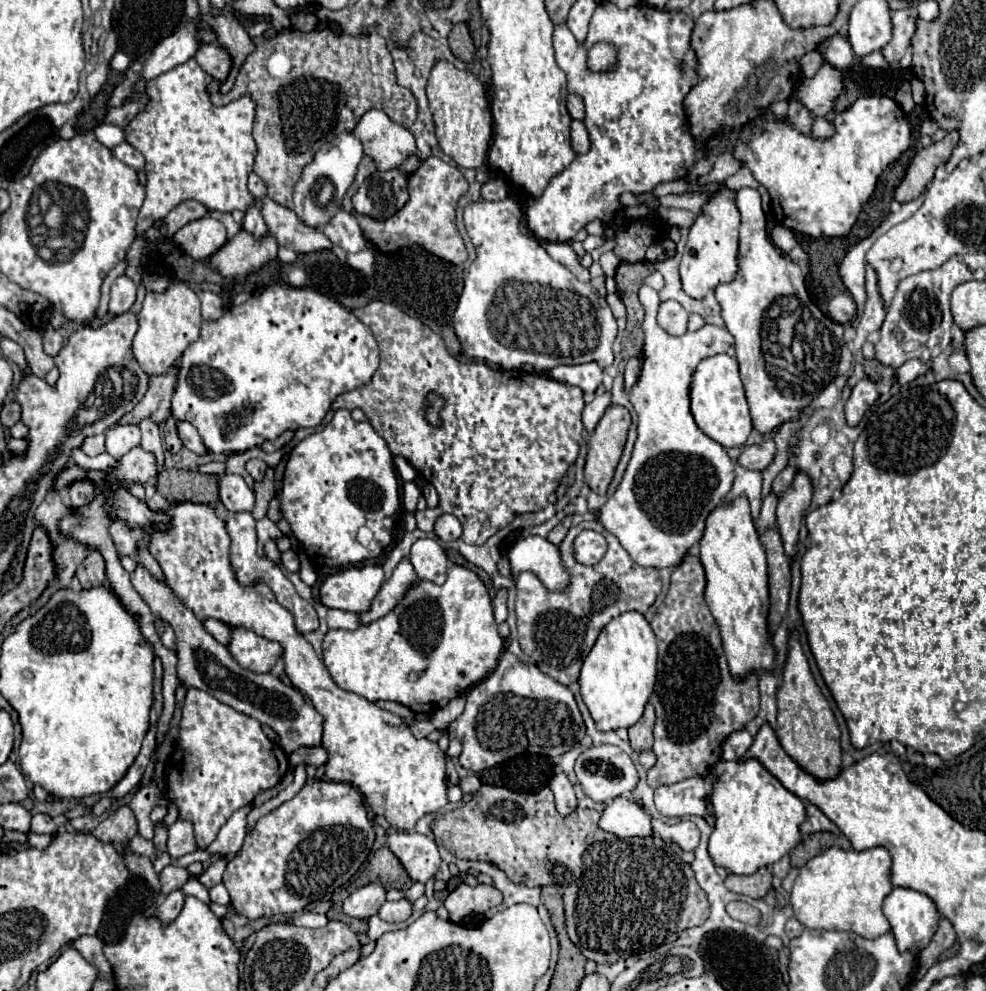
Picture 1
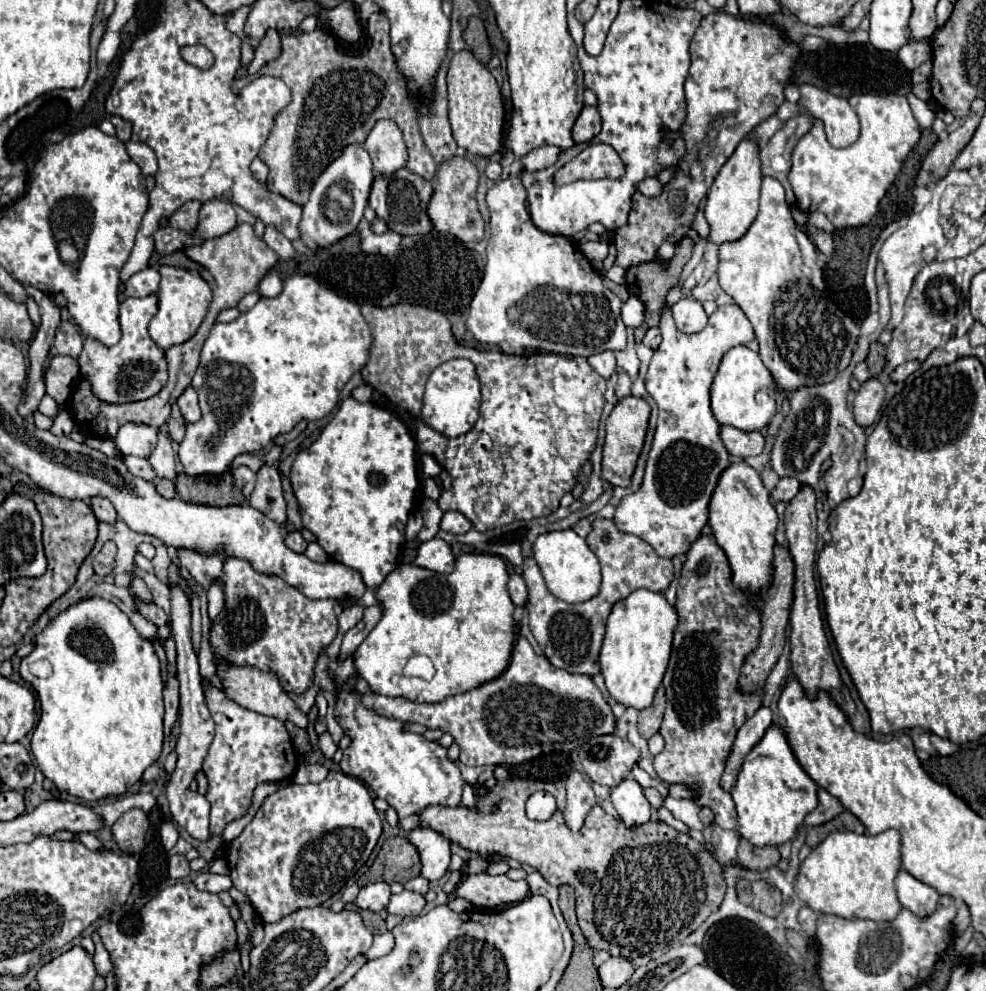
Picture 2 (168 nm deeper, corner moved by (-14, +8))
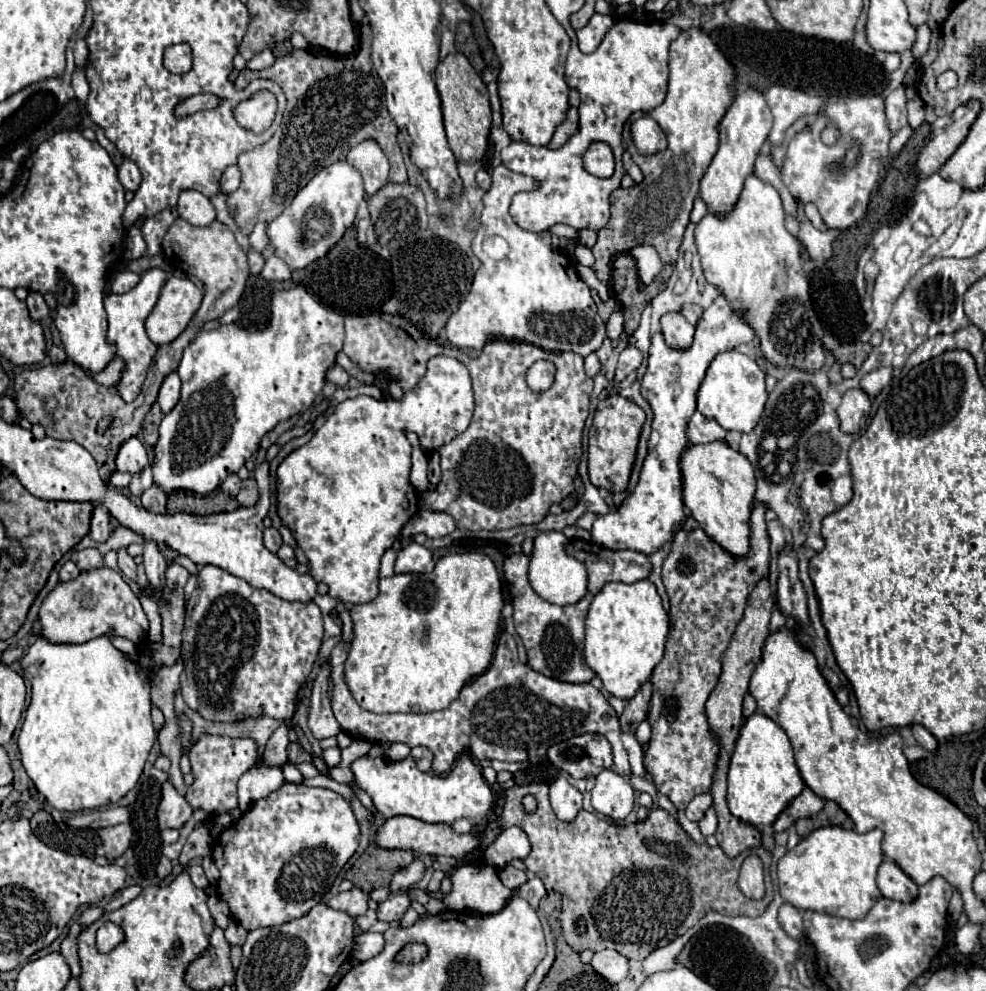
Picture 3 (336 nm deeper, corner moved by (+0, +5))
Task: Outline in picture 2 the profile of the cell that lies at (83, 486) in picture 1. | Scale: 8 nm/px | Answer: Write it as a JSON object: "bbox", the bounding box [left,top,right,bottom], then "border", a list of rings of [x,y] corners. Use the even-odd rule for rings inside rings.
{"bbox":[89,496,117,524],"border":[[[95,496],[95,498],[89,500],[89,504],[91,504],[97,520],[107,522],[107,524],[115,524],[117,522],[117,512],[115,512],[115,508],[113,508],[113,504],[109,500]]]}

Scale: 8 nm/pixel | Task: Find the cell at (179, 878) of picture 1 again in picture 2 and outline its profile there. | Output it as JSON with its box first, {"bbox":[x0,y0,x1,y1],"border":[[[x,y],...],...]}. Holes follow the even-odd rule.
{"bbox":[169,856,191,880],"border":[[[171,856],[169,858],[169,876],[173,880],[187,878],[189,874],[191,874],[191,868],[189,868],[189,862],[185,860],[185,856]]]}

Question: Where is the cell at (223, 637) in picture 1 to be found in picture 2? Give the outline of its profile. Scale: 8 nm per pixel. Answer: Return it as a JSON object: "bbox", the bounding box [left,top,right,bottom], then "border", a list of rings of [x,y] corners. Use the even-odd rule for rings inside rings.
{"bbox":[207,580,223,620],"border":[[[213,580],[207,588],[207,600],[209,600],[209,616],[215,620],[215,616],[223,608],[223,588],[217,580]]]}

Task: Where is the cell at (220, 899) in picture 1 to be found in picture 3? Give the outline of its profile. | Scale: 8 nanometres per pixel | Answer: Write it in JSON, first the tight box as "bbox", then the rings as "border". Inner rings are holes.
{"bbox":[187,865,209,889],"border":[[[191,865],[191,867],[187,869],[187,873],[189,873],[189,877],[191,877],[191,881],[193,881],[193,885],[195,885],[195,887],[205,889],[205,887],[209,885],[209,881],[207,881],[207,877],[205,877],[205,873],[203,873],[203,867],[201,867],[201,865]]]}

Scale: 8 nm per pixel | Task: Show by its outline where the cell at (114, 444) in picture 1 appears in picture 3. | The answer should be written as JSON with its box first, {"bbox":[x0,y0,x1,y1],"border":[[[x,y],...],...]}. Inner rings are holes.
{"bbox":[117,437,149,473],"border":[[[131,437],[127,439],[121,447],[119,447],[119,453],[117,453],[117,469],[119,471],[127,471],[127,473],[139,473],[143,471],[147,465],[149,465],[149,459],[147,459],[147,451],[143,447],[143,443],[137,439],[137,437]]]}

